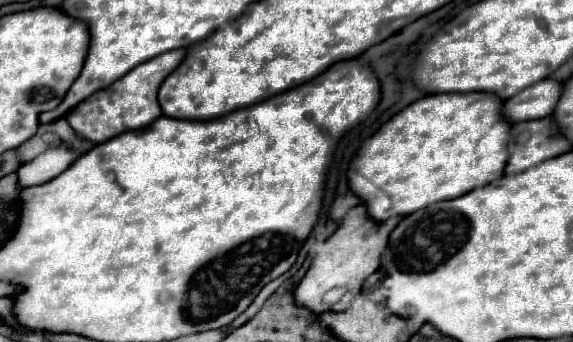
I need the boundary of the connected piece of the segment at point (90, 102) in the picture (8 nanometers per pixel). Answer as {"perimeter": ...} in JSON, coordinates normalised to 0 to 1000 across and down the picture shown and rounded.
{"perimeter":[[[297,146],[290,158],[279,158],[244,193],[237,193],[234,205],[227,205],[220,222],[213,222],[206,240],[192,246],[182,263],[164,269],[157,287],[150,287],[143,304],[136,304],[129,322],[119,327],[115,351],[126,368],[126,380],[147,404],[157,409],[164,421],[178,421],[213,386],[223,380],[244,380],[262,368],[262,357],[269,357],[272,345],[283,339],[272,275],[276,257],[283,246],[283,234],[321,175],[325,146]]]}

